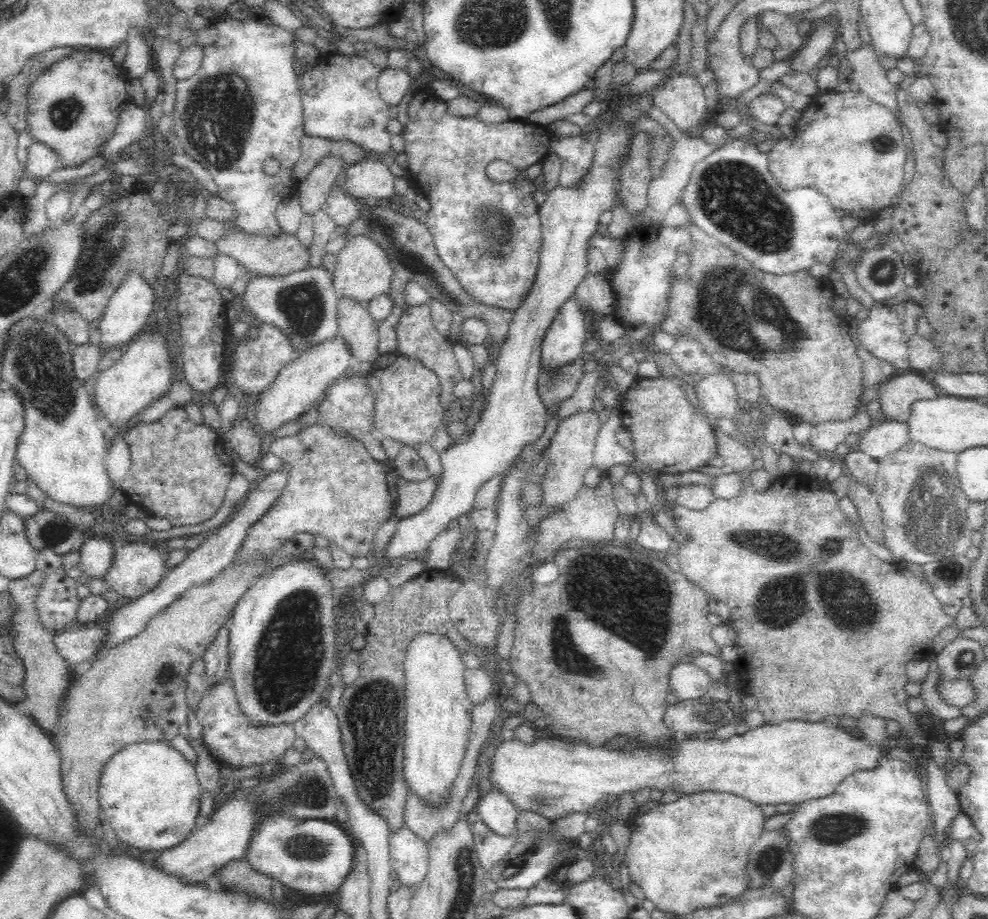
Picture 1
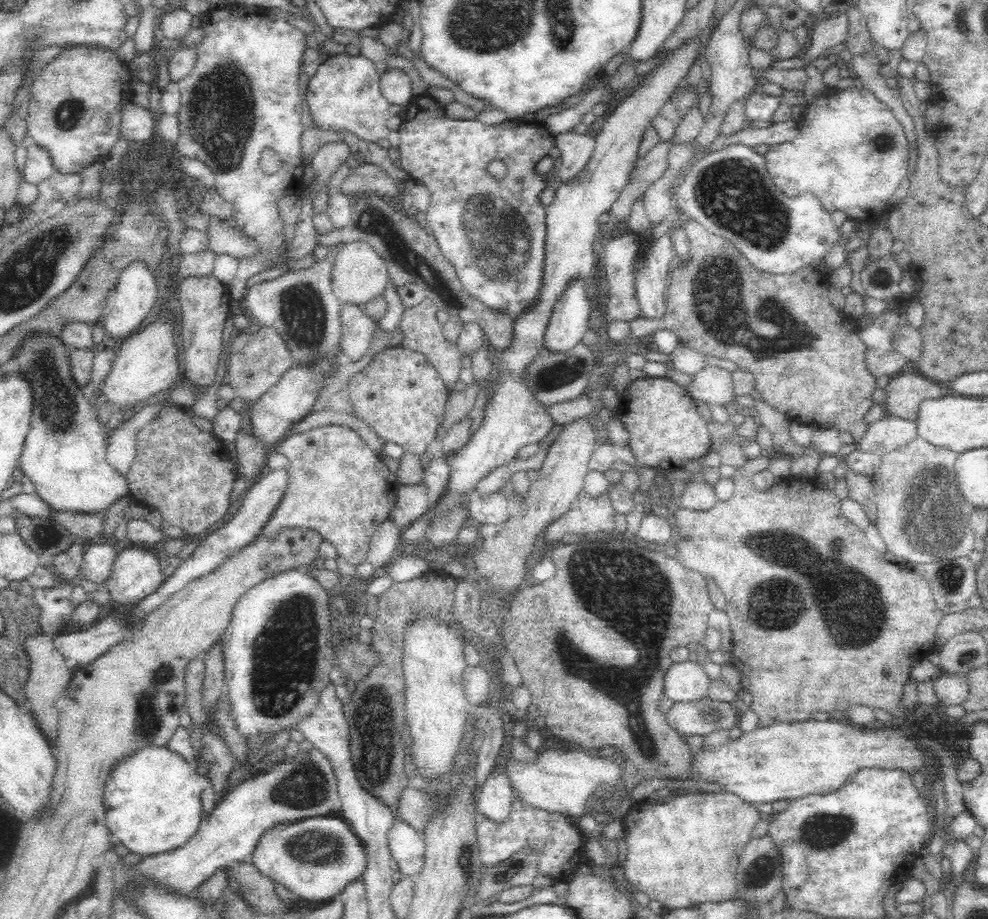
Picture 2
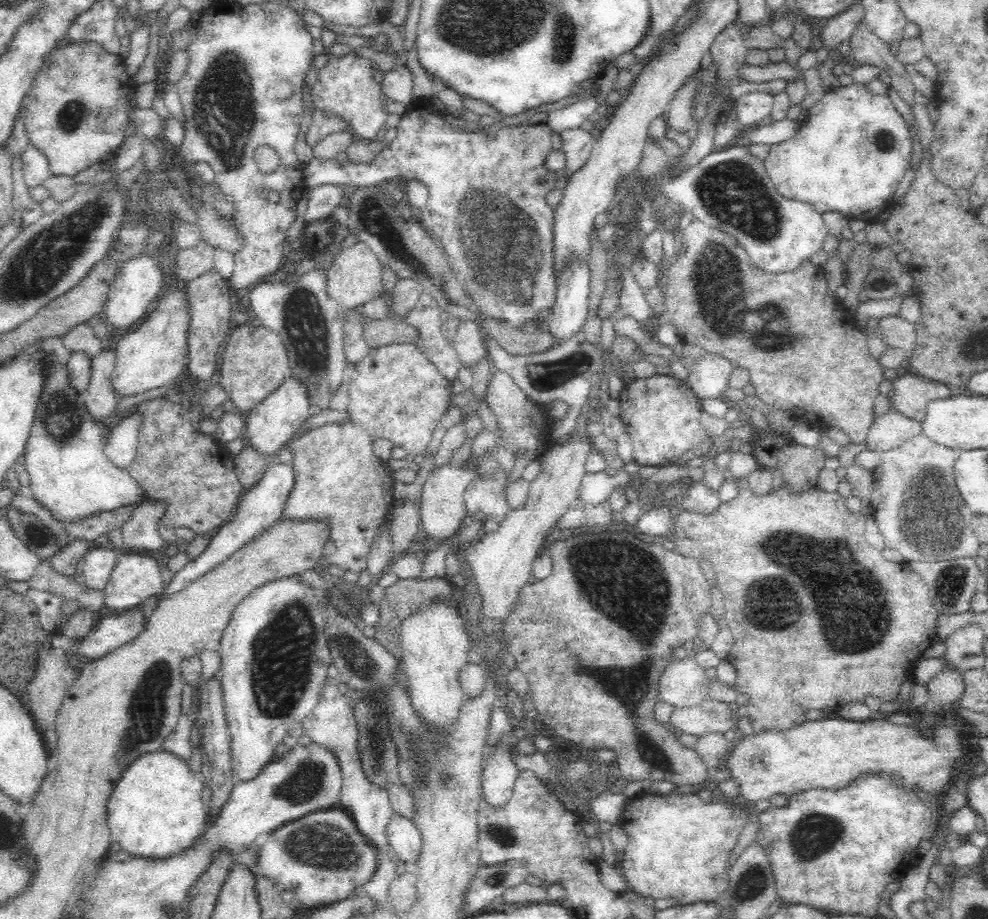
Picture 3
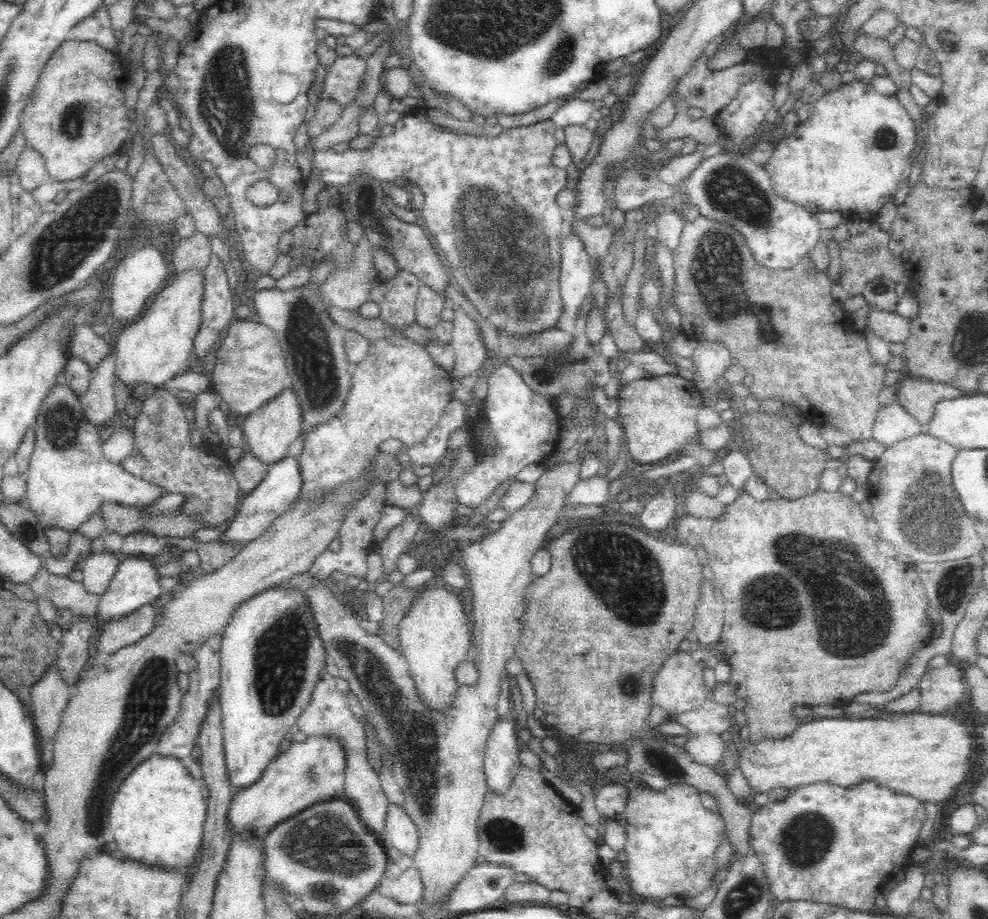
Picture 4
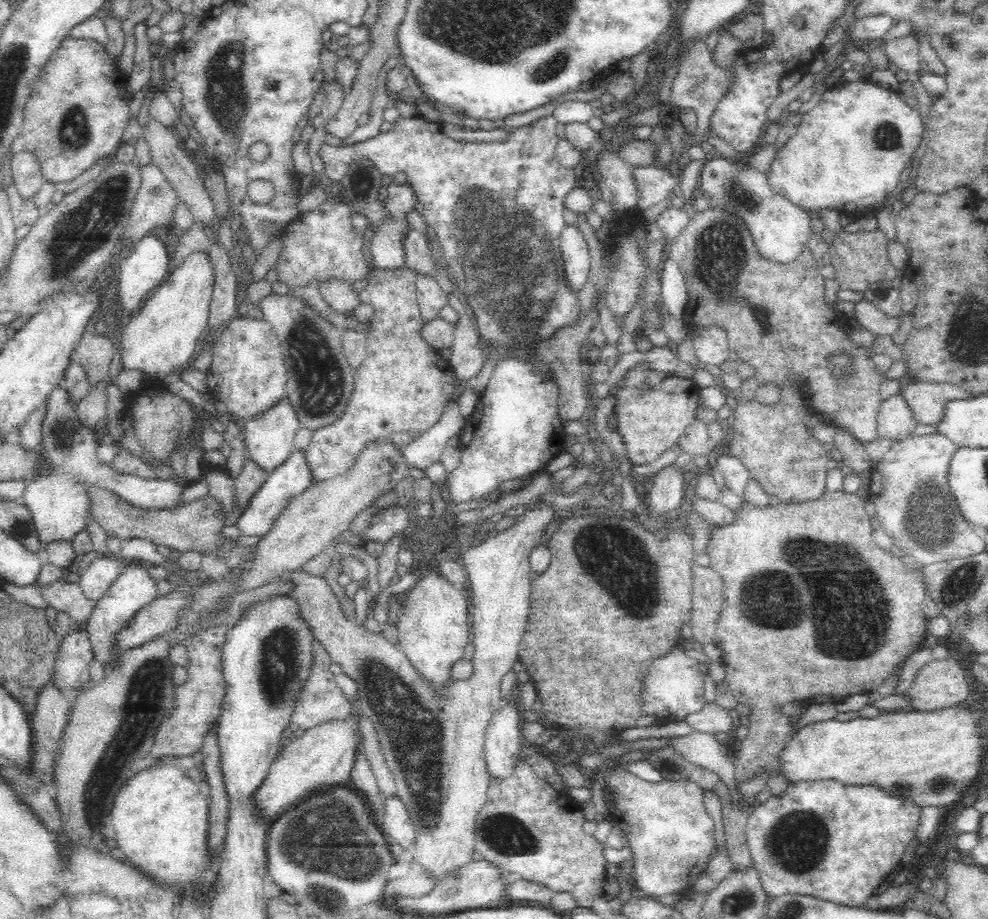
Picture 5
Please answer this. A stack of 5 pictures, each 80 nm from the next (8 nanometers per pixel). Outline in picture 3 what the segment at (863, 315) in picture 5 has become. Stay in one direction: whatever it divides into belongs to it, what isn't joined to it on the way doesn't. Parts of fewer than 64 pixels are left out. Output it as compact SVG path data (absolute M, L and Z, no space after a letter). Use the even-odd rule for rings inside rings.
M900 315L878 318L877 333L889 347L900 347L908 353L913 349L915 332L913 324Z

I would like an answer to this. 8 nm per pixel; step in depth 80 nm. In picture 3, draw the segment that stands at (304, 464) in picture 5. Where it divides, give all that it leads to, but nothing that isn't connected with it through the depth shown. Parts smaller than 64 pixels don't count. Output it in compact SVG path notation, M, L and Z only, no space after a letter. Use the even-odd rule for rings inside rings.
M273 461L270 468L266 470L264 476L260 479L260 482L242 493L235 513L231 518L222 527L217 528L213 533L208 535L209 544L204 552L196 560L186 563L176 572L172 582L166 586L162 594L157 596L157 599L161 601L165 597L168 597L169 594L183 590L188 584L210 572L216 565L220 564L231 554L234 554L236 550L242 548L247 542L260 536L269 526L272 526L273 522L281 519L282 512L284 512L284 508L286 508L286 504L290 500L292 488L296 486L295 480L296 475L294 475L292 463Z

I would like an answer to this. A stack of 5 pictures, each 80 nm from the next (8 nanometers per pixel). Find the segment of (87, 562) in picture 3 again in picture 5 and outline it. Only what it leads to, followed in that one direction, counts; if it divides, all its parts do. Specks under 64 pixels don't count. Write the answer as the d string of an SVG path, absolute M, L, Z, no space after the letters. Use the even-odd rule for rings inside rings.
M119 556L96 558L81 574L79 584L84 598L94 603L101 600L124 570L125 563Z

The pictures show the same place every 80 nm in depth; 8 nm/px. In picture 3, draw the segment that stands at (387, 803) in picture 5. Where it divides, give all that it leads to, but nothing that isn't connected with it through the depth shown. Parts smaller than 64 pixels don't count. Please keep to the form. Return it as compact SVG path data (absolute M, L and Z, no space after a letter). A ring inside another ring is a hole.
M392 811L386 834L396 861L414 863L421 849L421 834L417 826L398 811Z

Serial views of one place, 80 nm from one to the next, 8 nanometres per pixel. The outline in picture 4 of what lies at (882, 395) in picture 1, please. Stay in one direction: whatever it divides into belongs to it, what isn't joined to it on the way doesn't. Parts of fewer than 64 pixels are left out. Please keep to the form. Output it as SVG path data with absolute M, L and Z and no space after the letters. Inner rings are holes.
M909 376L902 380L898 388L898 403L902 404L902 407L923 427L934 418L934 410L938 402L965 396L954 386Z

